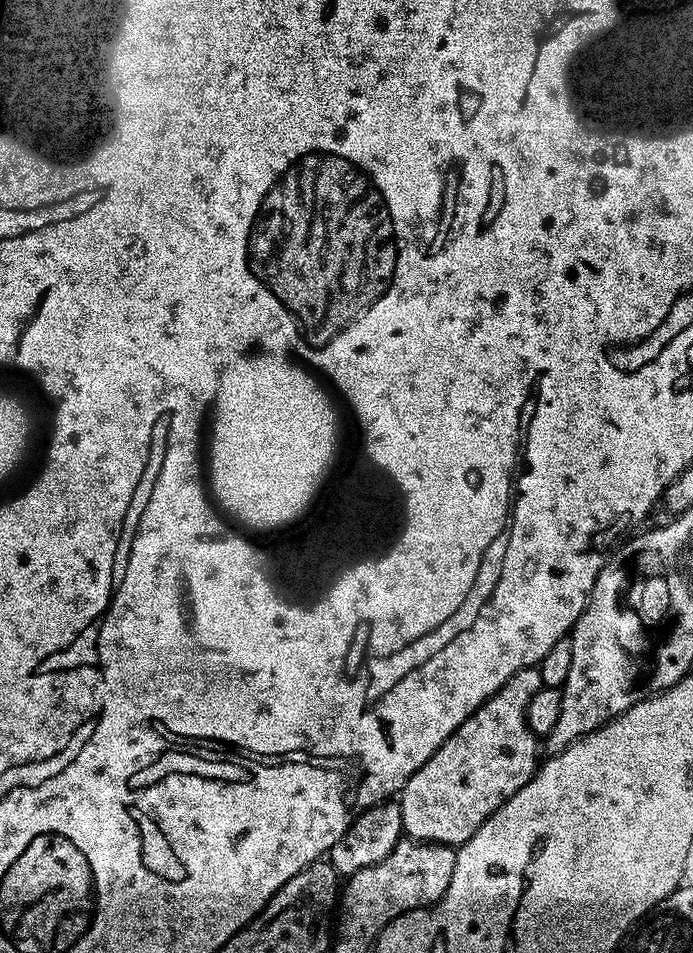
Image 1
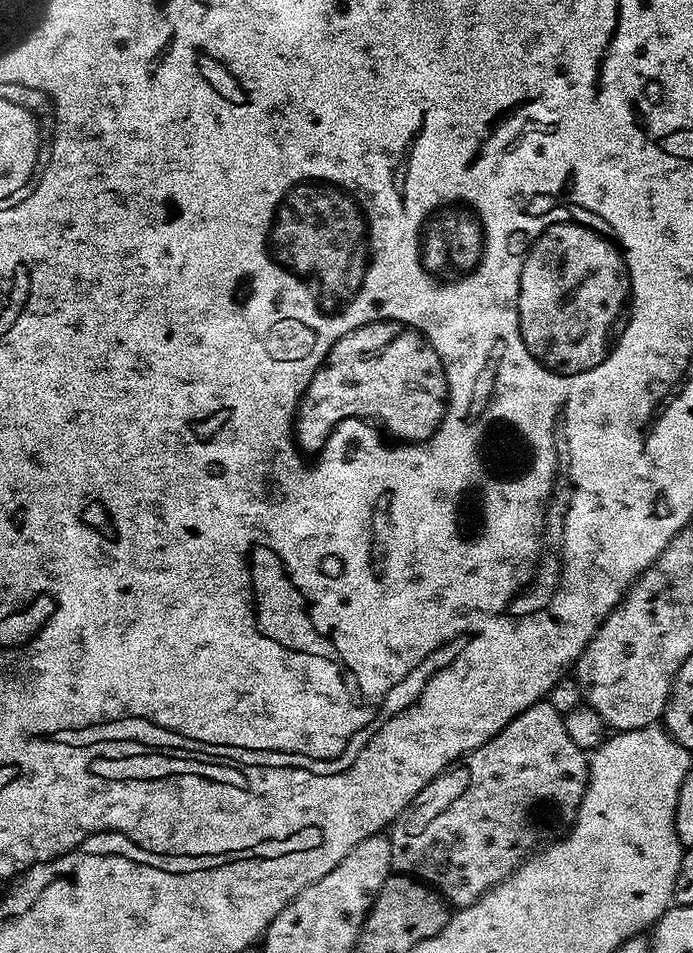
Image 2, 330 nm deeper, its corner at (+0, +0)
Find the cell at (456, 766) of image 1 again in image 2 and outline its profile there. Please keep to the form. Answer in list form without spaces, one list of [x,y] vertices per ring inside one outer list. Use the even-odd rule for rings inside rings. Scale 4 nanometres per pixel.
[[[547,702],[532,704],[526,710],[522,710],[522,714],[515,716],[502,731],[494,734],[494,738],[490,738],[473,752],[467,752],[465,756],[455,761],[451,767],[441,772],[439,776],[434,777],[420,791],[415,800],[404,809],[404,813],[392,821],[390,839],[392,842],[393,869],[405,876],[415,876],[417,880],[435,888],[448,901],[449,905],[455,906],[457,909],[470,906],[478,898],[486,895],[493,886],[501,884],[517,866],[523,864],[541,845],[559,837],[565,831],[566,822],[575,820],[576,812],[580,808],[584,791],[588,785],[588,761],[589,757],[586,752],[576,746],[573,739],[567,734],[562,713],[554,710],[554,706],[550,706]]]

